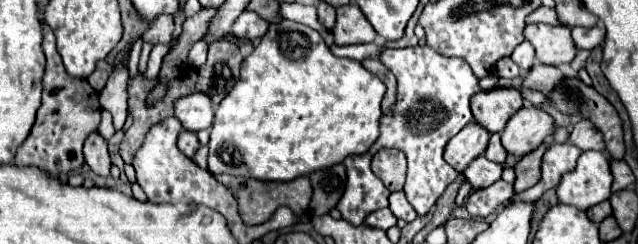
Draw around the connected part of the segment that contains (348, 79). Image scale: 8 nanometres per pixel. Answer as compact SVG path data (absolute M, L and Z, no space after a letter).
M282 20L270 24L254 52L244 58L240 80L218 104L210 130L208 170L212 174L246 176L254 180L286 182L320 168L334 166L350 154L364 154L380 136L380 102L386 86L352 58L338 58L324 44L322 36L306 24Z

